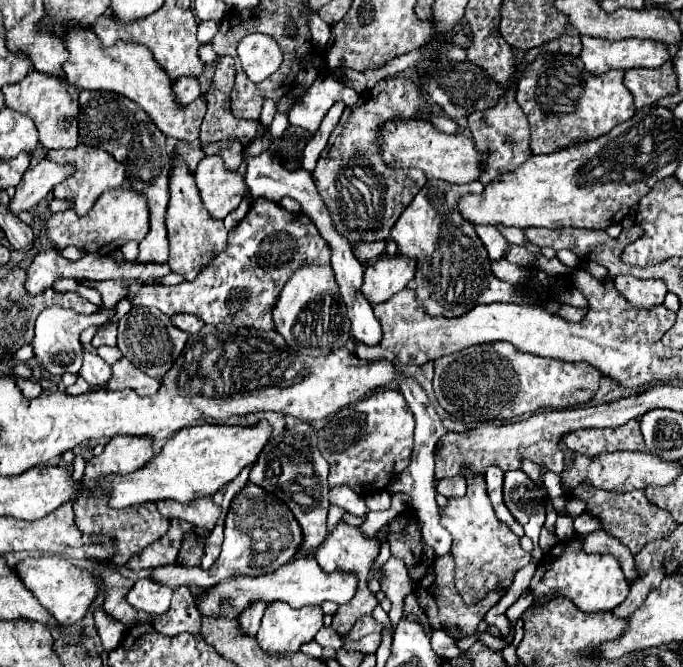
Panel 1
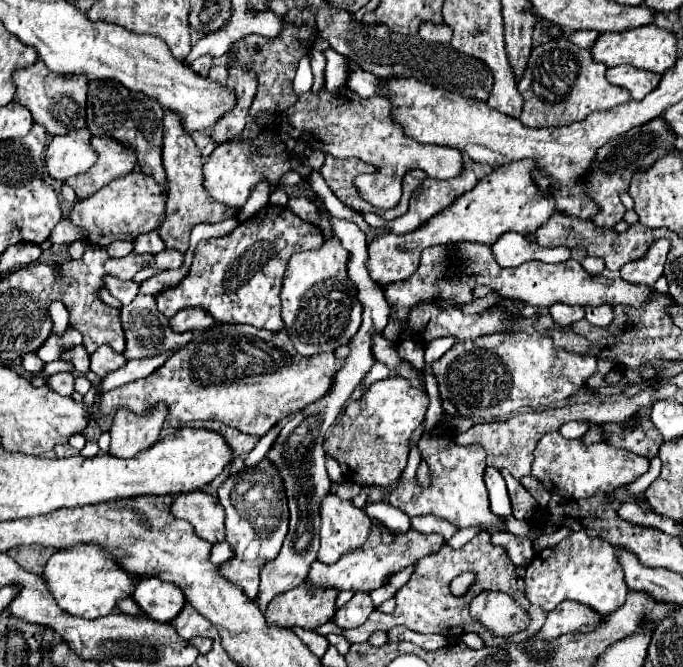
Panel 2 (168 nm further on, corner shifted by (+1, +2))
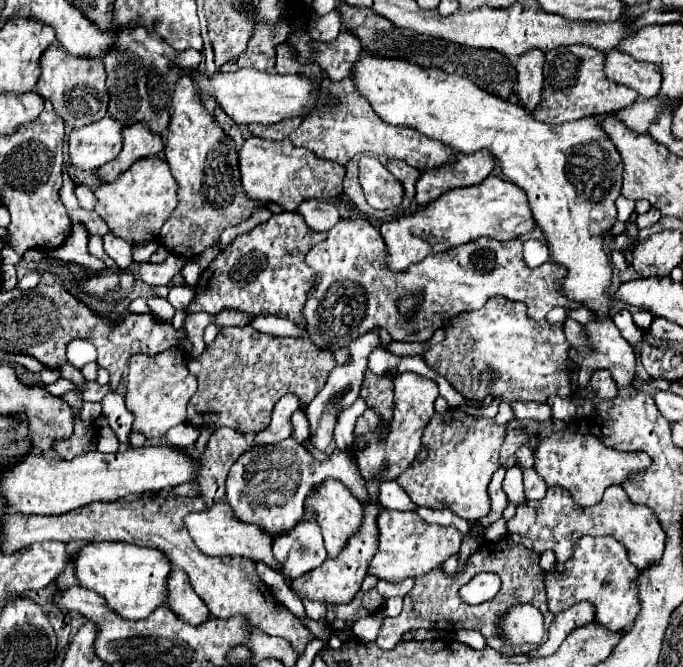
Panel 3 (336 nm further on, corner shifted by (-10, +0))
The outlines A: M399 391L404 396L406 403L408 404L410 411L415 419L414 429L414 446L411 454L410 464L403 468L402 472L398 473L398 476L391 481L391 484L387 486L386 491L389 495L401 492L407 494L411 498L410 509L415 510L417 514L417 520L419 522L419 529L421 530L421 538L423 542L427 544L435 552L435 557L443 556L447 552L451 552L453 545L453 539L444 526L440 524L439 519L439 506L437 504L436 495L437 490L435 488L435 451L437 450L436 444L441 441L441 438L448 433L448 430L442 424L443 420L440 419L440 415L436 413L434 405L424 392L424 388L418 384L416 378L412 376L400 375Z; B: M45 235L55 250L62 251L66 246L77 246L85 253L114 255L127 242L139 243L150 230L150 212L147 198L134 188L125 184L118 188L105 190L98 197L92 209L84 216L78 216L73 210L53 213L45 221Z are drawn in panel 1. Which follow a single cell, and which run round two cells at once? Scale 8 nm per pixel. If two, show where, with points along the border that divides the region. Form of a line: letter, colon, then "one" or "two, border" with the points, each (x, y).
A: one
B: one

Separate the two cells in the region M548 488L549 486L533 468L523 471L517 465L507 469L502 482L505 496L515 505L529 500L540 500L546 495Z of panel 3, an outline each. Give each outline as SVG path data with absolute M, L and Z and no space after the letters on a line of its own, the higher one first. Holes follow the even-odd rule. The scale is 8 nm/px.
M517 465L507 469L507 472L502 482L505 496L509 502L514 502L515 505L520 505L527 502L523 488L523 470Z
M533 468L523 471L524 495L529 500L540 500L546 495L549 486Z

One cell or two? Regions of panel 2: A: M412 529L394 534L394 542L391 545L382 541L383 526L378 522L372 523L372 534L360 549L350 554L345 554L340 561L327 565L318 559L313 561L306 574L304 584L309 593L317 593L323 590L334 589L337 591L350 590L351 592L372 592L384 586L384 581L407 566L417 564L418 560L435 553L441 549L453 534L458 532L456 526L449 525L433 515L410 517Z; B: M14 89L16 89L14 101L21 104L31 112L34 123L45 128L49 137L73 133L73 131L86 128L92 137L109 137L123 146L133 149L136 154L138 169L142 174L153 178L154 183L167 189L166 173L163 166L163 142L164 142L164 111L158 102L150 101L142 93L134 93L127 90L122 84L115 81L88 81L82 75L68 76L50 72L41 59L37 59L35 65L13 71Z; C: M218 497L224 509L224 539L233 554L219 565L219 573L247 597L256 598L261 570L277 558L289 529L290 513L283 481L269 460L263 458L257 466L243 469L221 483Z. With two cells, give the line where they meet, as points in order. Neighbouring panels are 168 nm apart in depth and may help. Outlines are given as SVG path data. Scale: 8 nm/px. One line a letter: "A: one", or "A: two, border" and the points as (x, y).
A: two, border (411, 529), (424, 533), (437, 533), (444, 542)
B: two, border (88, 81), (85, 100), (86, 127)
C: one

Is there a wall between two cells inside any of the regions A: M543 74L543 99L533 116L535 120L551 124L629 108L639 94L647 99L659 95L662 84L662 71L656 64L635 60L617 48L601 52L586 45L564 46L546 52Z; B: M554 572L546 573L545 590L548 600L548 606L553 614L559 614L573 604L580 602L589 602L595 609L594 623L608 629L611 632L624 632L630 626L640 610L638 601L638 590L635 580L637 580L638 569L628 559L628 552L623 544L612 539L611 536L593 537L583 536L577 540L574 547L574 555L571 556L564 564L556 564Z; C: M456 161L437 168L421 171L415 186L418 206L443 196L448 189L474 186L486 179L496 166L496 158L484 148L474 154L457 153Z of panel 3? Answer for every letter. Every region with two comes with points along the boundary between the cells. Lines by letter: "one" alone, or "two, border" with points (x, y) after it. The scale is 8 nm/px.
A: two, border (605, 52), (604, 73), (613, 81), (631, 87), (638, 94)
B: one
C: one

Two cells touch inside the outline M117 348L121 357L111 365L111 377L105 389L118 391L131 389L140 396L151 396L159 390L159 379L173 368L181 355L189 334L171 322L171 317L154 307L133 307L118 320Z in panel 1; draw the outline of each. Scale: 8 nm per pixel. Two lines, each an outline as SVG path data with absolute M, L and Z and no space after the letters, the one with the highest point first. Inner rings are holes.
M133 307L118 320L117 348L121 357L126 357L144 374L154 379L162 379L166 372L173 368L174 362L181 355L189 334L171 322L171 317L154 307Z
M126 357L111 365L111 377L105 389L118 391L131 389L140 396L151 396L159 390L159 379L147 376Z

